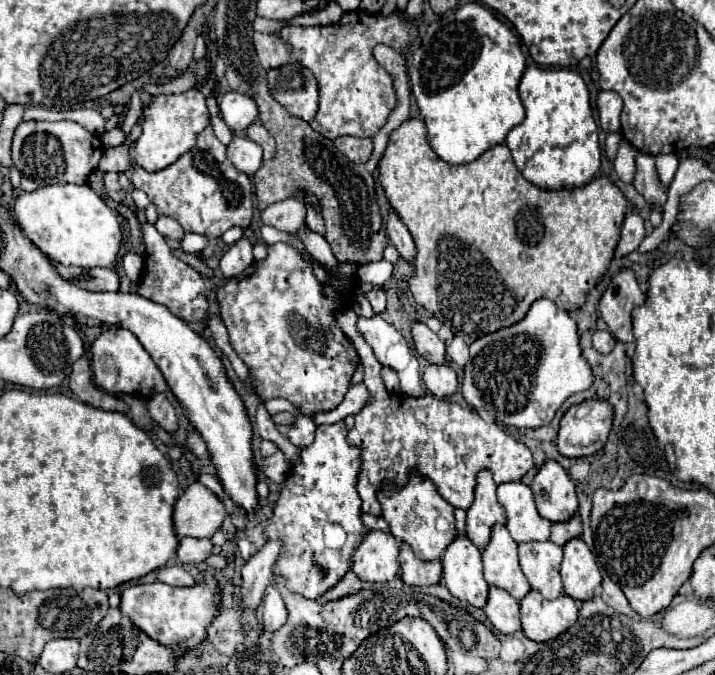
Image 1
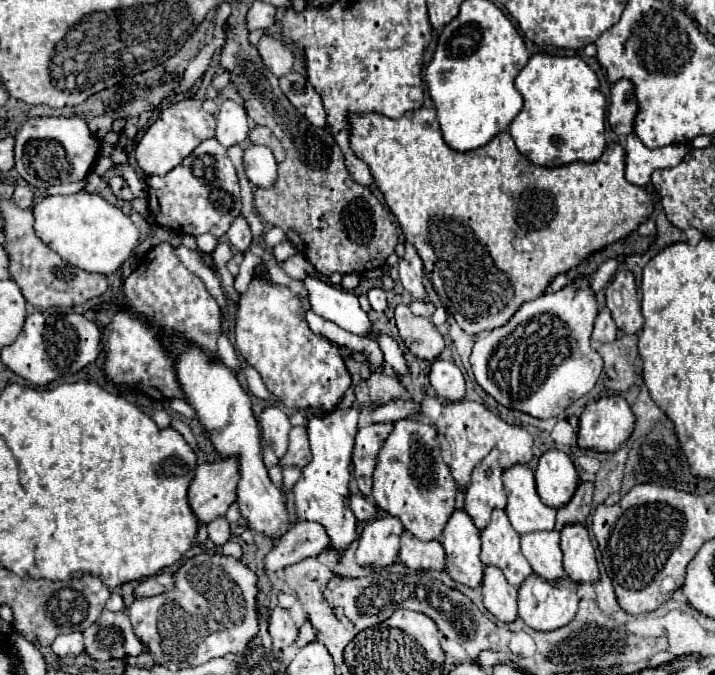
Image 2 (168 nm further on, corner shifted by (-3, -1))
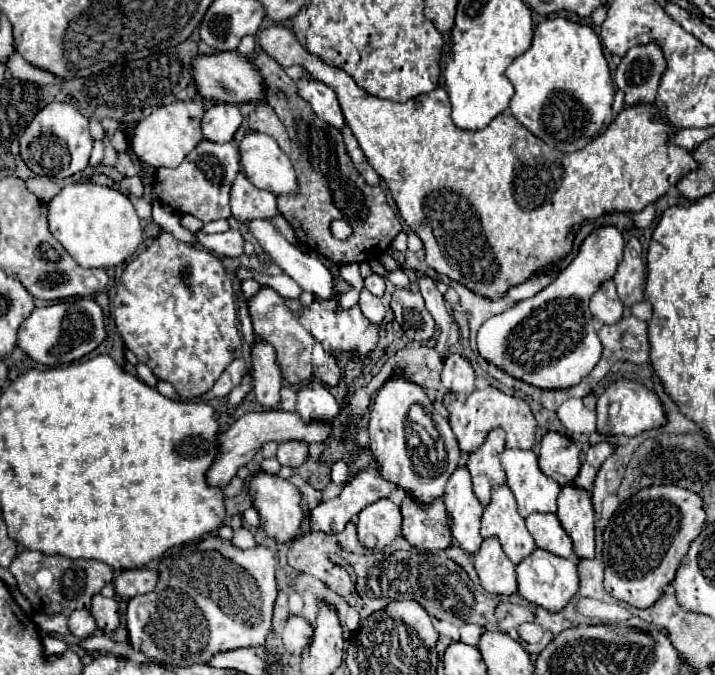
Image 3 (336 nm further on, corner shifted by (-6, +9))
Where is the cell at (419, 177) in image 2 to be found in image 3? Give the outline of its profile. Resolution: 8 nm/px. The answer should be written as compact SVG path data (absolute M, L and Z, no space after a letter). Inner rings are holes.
M281 25L265 27L259 33L259 45L281 67L297 63L337 93L345 123L351 127L367 161L387 183L403 221L423 241L427 265L439 275L465 285L489 301L501 299L511 287L525 283L549 265L565 259L573 249L575 233L585 221L611 211L639 213L649 203L663 197L685 173L697 169L697 163L687 149L669 143L673 129L665 125L665 121L653 119L653 105L633 105L623 109L601 137L593 139L585 149L565 155L533 137L509 111L497 115L483 131L457 129L449 117L449 97L443 87L405 103L373 97L357 87L345 71L331 67L305 51L293 31Z

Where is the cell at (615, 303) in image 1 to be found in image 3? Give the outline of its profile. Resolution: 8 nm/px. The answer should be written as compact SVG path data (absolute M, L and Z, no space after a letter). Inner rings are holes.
M631 239L625 245L623 259L613 275L617 293L625 307L633 307L635 303L643 301L643 277L645 277L645 265L641 261L641 245L637 239Z

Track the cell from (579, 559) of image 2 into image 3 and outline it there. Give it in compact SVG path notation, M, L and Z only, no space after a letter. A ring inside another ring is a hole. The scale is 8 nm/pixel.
M567 485L559 495L557 517L573 539L573 553L577 559L595 557L595 513L591 505L591 495Z

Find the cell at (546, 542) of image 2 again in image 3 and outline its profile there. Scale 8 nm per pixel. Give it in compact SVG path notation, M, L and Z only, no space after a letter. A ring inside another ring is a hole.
M533 513L525 519L525 523L539 549L545 549L565 559L573 555L571 537L565 533L565 529L553 513Z

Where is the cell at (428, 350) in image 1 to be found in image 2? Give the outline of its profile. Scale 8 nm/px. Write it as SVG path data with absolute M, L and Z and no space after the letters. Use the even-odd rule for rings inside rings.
M396 305L394 319L402 343L418 359L432 361L444 351L444 339L430 319L414 315L408 305Z

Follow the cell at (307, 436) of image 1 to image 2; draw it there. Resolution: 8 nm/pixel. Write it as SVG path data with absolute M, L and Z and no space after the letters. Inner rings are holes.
M292 427L290 431L290 441L288 441L288 451L280 459L280 467L304 467L310 463L312 453L308 447L308 435L304 427Z

